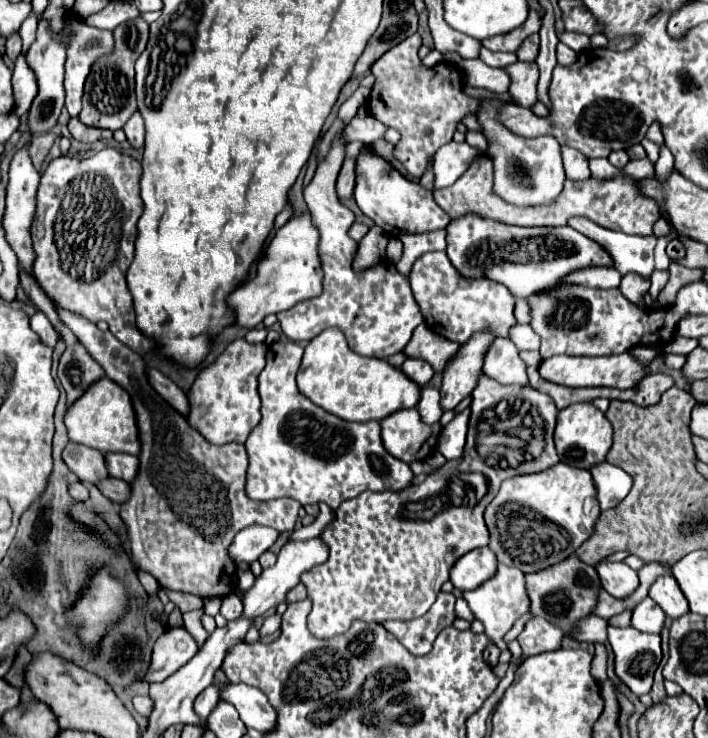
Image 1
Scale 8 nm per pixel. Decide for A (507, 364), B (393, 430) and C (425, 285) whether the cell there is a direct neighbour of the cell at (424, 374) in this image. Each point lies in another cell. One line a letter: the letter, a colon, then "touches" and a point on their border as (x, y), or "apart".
A: apart
B: apart
C: apart

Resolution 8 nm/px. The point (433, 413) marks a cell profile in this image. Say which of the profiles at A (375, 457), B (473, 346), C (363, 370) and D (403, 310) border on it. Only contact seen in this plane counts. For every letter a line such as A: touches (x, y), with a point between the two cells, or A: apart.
A: apart
B: touches (440, 400)
C: touches (419, 397)
D: apart

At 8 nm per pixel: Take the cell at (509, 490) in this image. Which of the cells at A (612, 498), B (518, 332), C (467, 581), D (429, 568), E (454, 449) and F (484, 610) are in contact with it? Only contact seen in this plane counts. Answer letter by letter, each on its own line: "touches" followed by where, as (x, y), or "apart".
A: touches (595, 489)
B: apart
C: touches (493, 553)
D: touches (499, 489)
E: apart
F: touches (512, 566)

